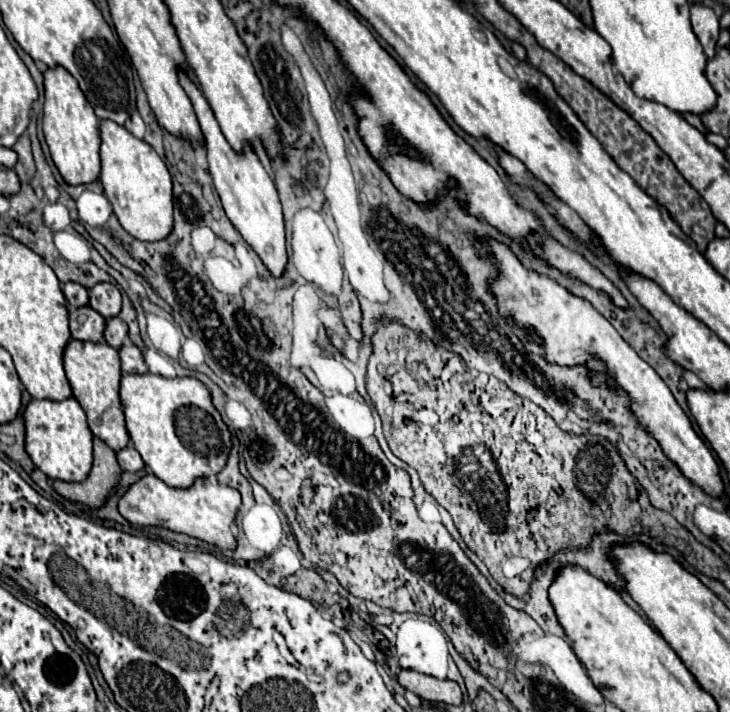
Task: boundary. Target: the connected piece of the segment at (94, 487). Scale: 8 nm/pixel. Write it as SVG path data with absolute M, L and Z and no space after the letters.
M94 438L94 466L84 482L62 482L54 480L54 490L72 502L82 502L90 508L102 508L108 494L120 482L122 468L116 460L116 452L106 446L100 438Z

